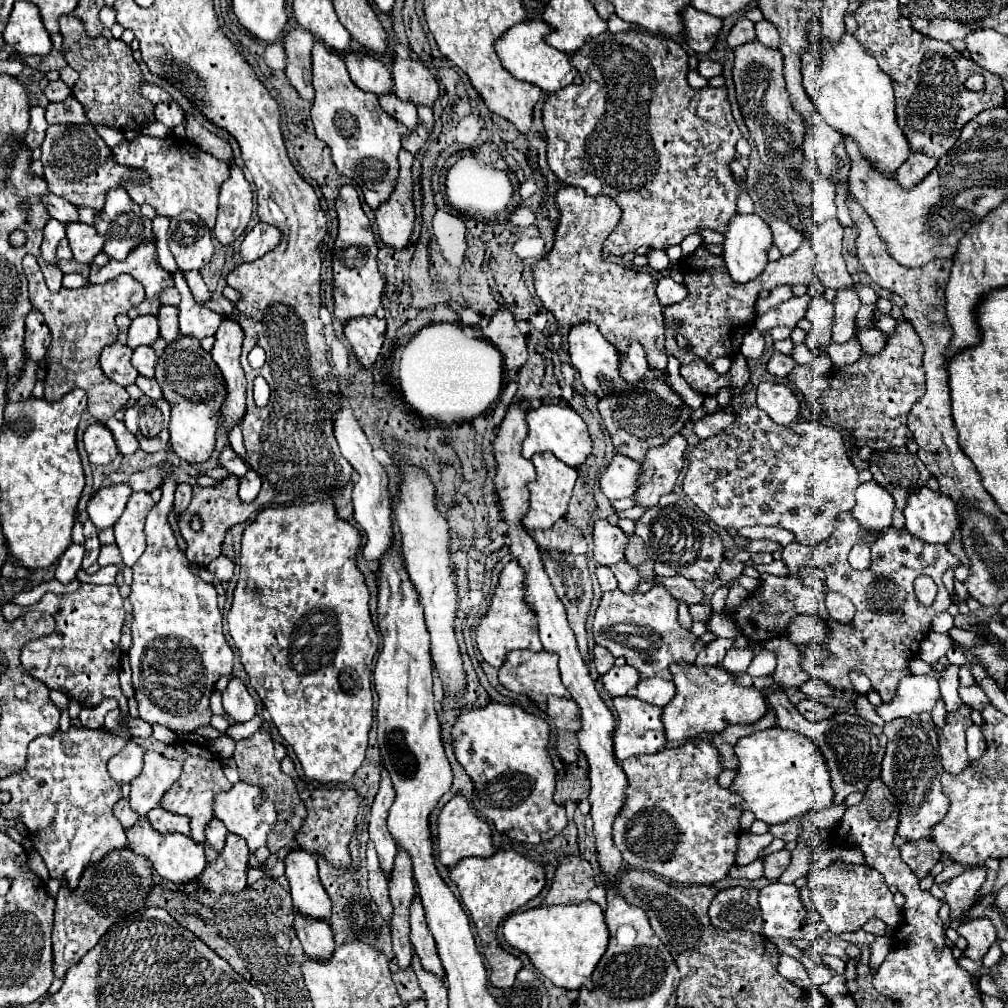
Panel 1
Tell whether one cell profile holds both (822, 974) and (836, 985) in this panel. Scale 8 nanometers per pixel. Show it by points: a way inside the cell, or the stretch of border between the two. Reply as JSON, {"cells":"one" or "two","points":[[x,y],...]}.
{"cells":"two","points":[[812,988],[817,988],[821,985],[824,985],[825,983],[828,983],[834,977],[835,973]]}

